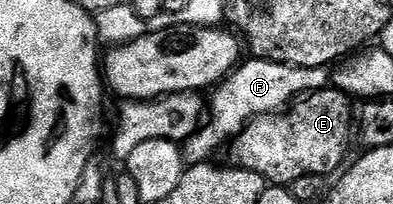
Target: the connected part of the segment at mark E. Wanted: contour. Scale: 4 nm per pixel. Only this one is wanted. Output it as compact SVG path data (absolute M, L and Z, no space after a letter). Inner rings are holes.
M337 88L314 90L297 100L290 102L283 109L274 113L261 114L251 118L229 143L229 161L239 170L256 172L275 186L291 186L300 176L320 174L329 176L346 158L346 145L352 142L352 102L347 95Z

